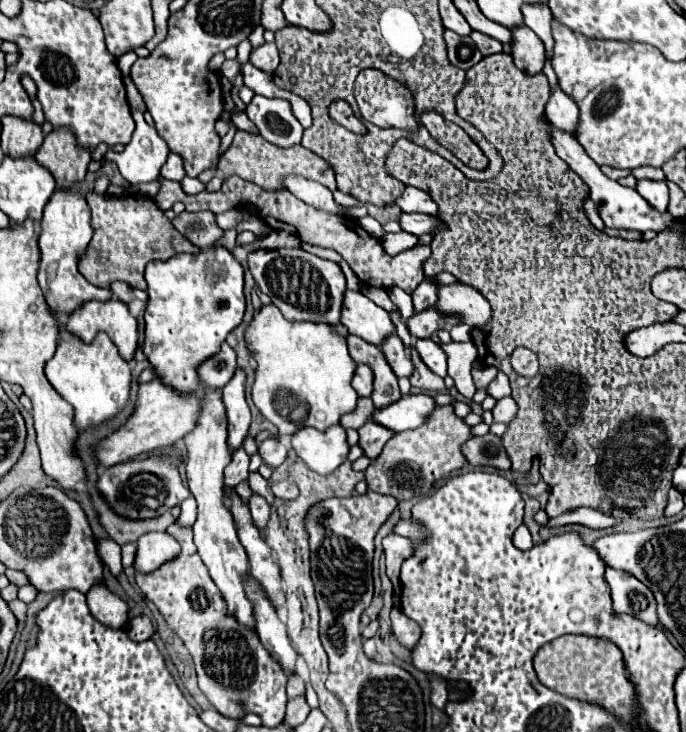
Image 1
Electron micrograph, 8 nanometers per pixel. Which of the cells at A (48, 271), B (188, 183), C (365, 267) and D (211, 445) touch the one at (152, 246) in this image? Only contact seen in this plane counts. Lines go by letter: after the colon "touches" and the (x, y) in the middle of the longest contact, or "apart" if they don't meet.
A: touches (87, 247)
B: apart
C: touches (158, 204)
D: apart

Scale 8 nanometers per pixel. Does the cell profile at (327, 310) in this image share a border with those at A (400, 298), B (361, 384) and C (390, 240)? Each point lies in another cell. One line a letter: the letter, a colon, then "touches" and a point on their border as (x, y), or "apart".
A: apart
B: apart
C: apart

